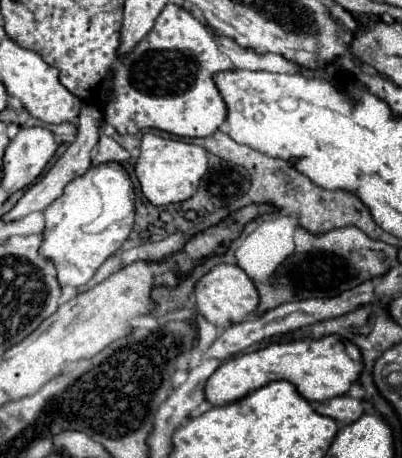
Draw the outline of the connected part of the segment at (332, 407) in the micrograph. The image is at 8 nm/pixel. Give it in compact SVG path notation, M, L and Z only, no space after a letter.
M335 396L329 400L323 400L317 408L319 414L329 416L341 424L351 424L363 414L361 400L355 400L351 396Z

